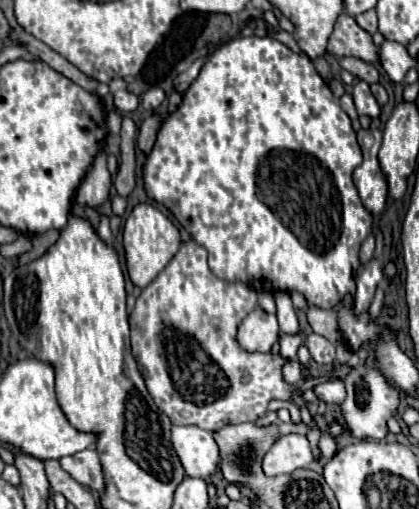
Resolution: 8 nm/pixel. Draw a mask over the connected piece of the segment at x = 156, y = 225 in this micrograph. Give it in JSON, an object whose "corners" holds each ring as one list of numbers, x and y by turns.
{"corners":[[139,203,133,207,123,229,123,249,127,259,127,275,137,287,147,287,171,261,181,245,179,229,153,205]]}

